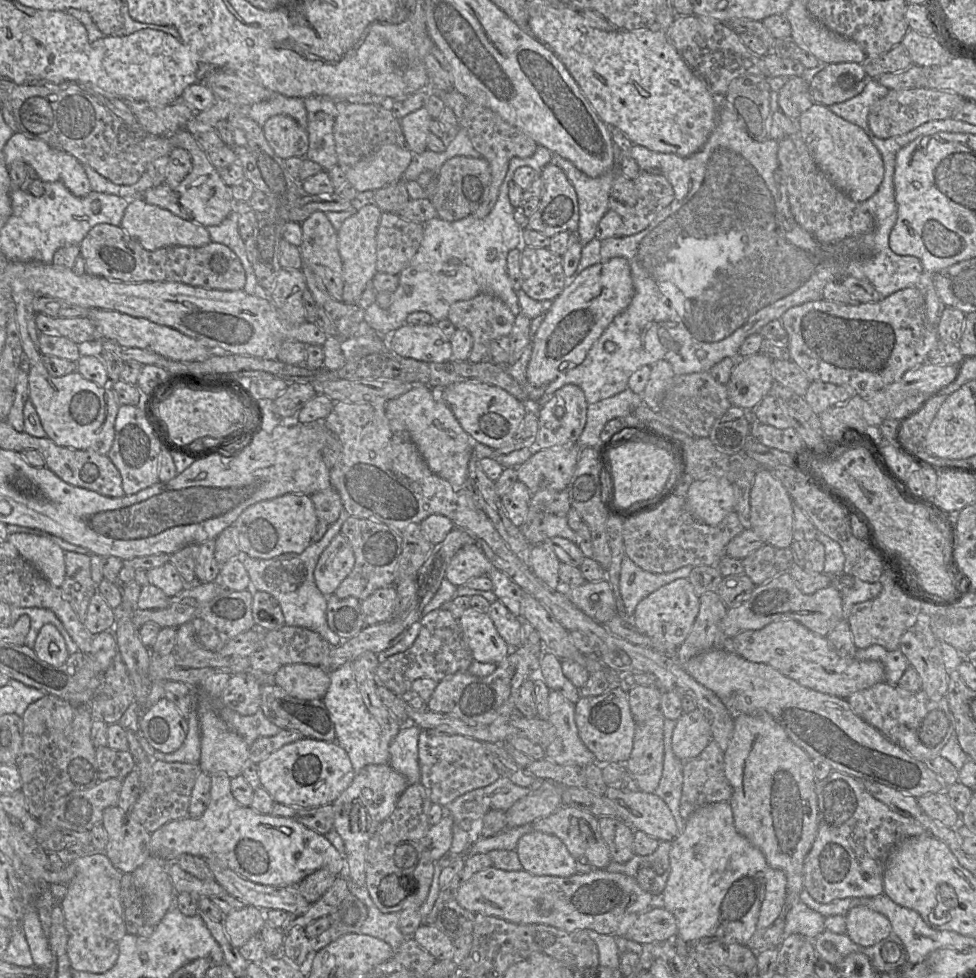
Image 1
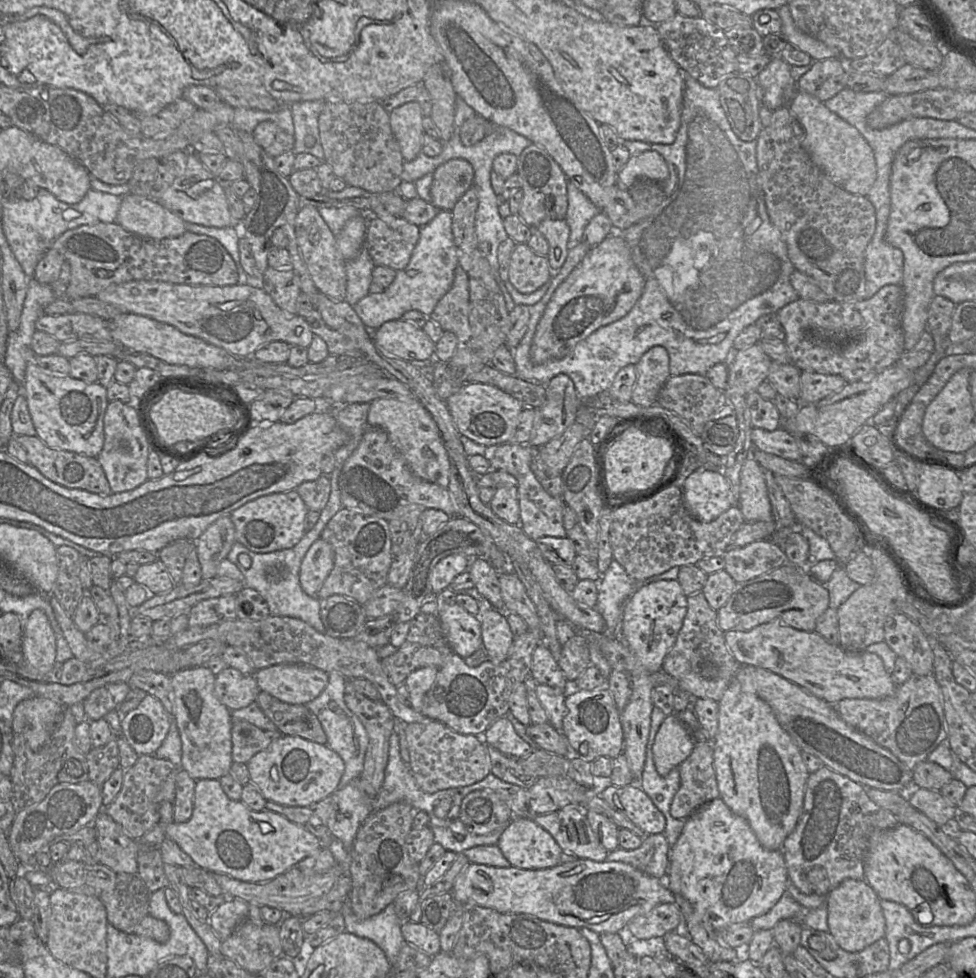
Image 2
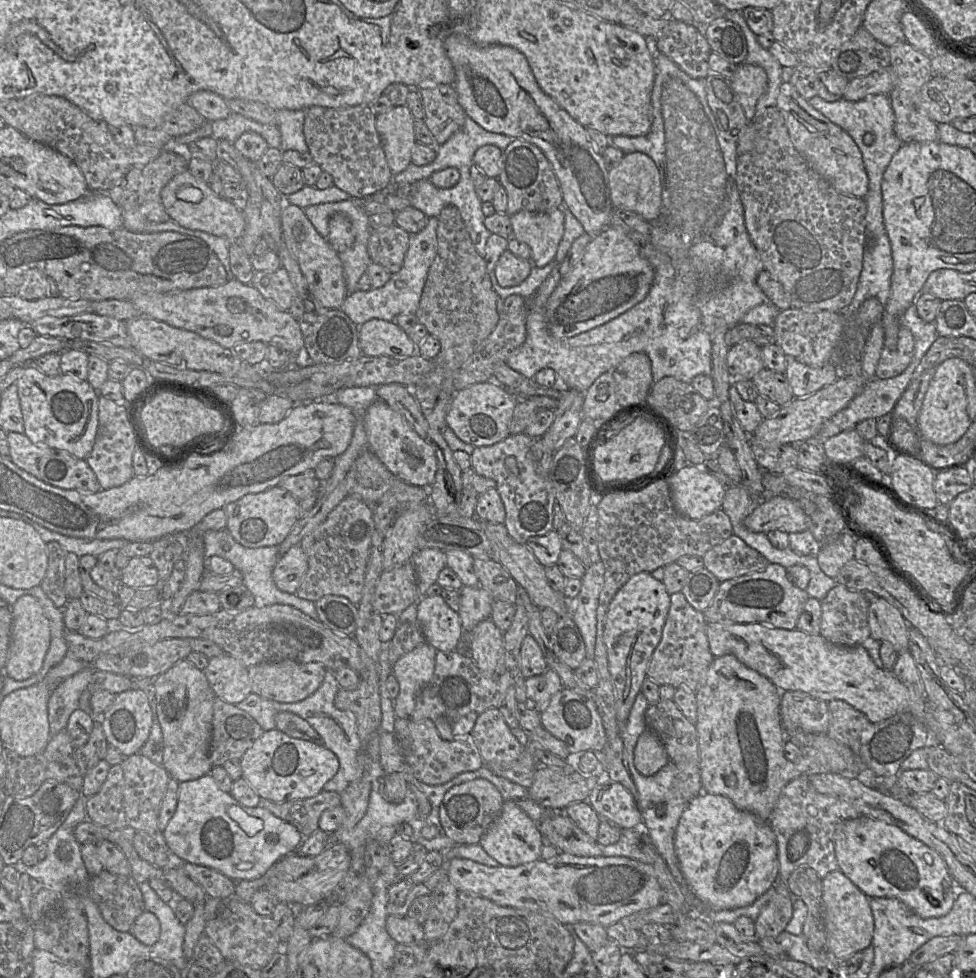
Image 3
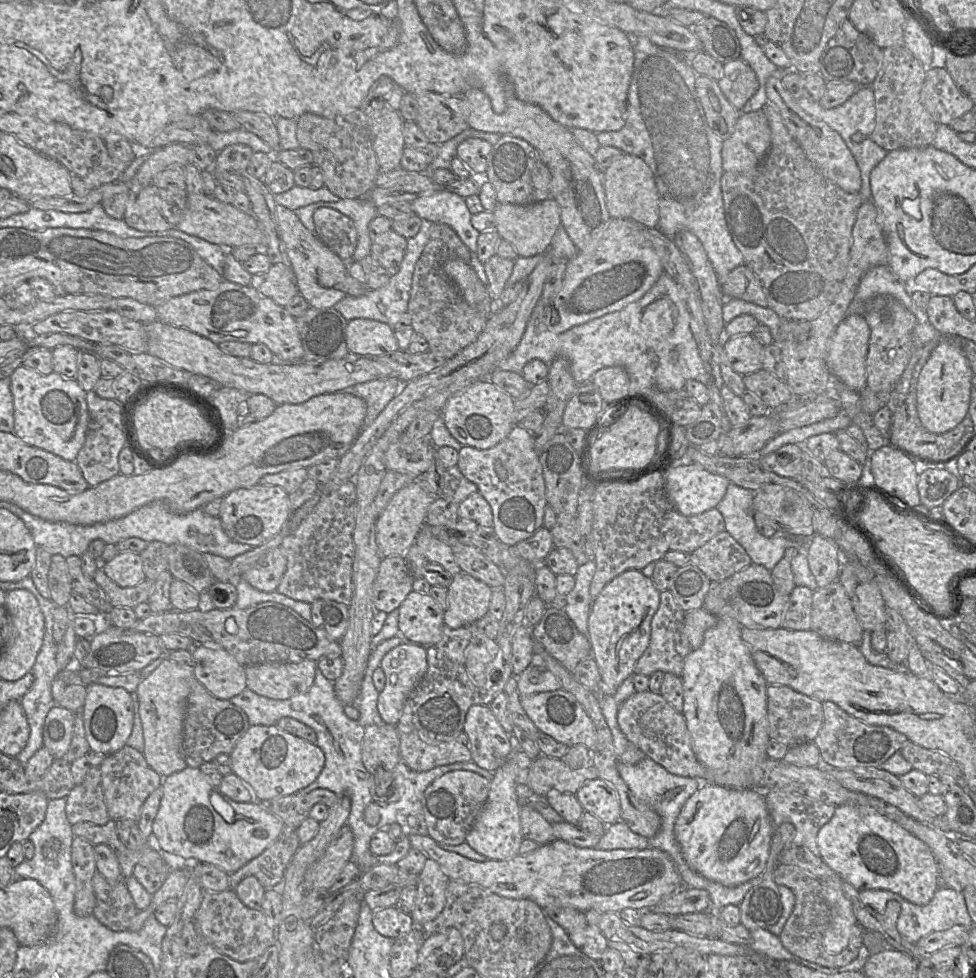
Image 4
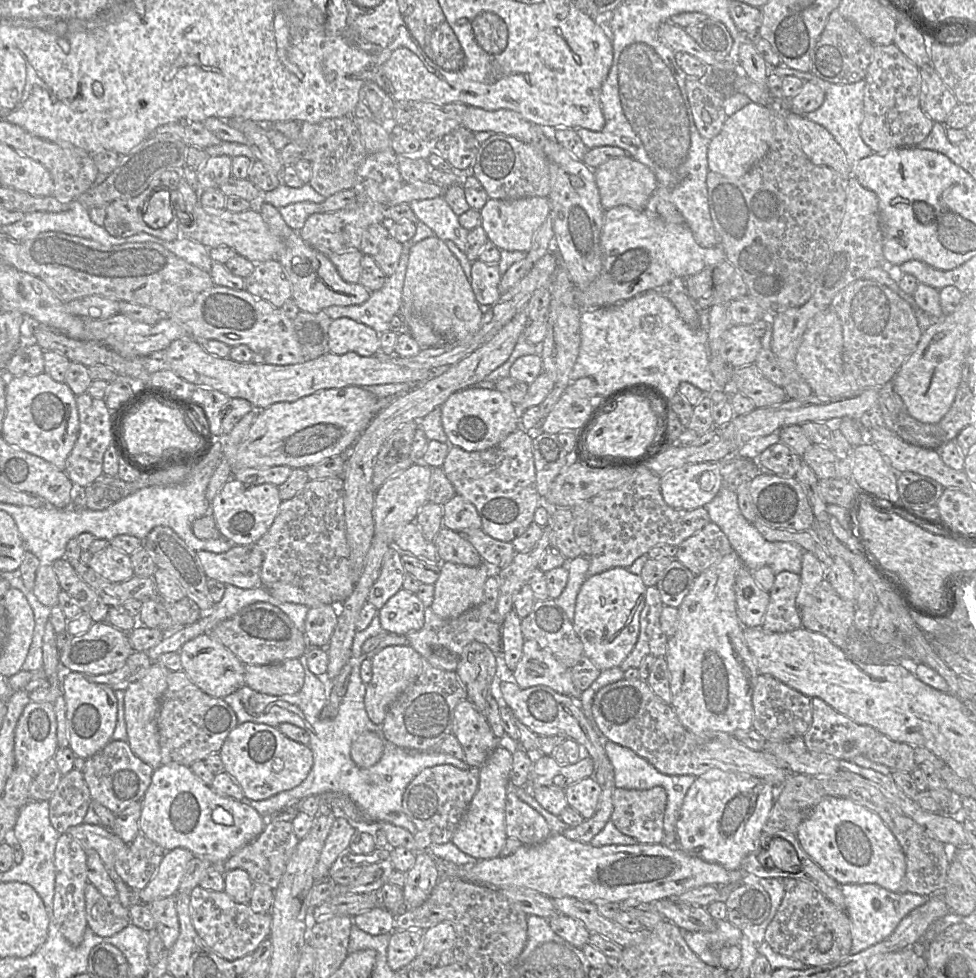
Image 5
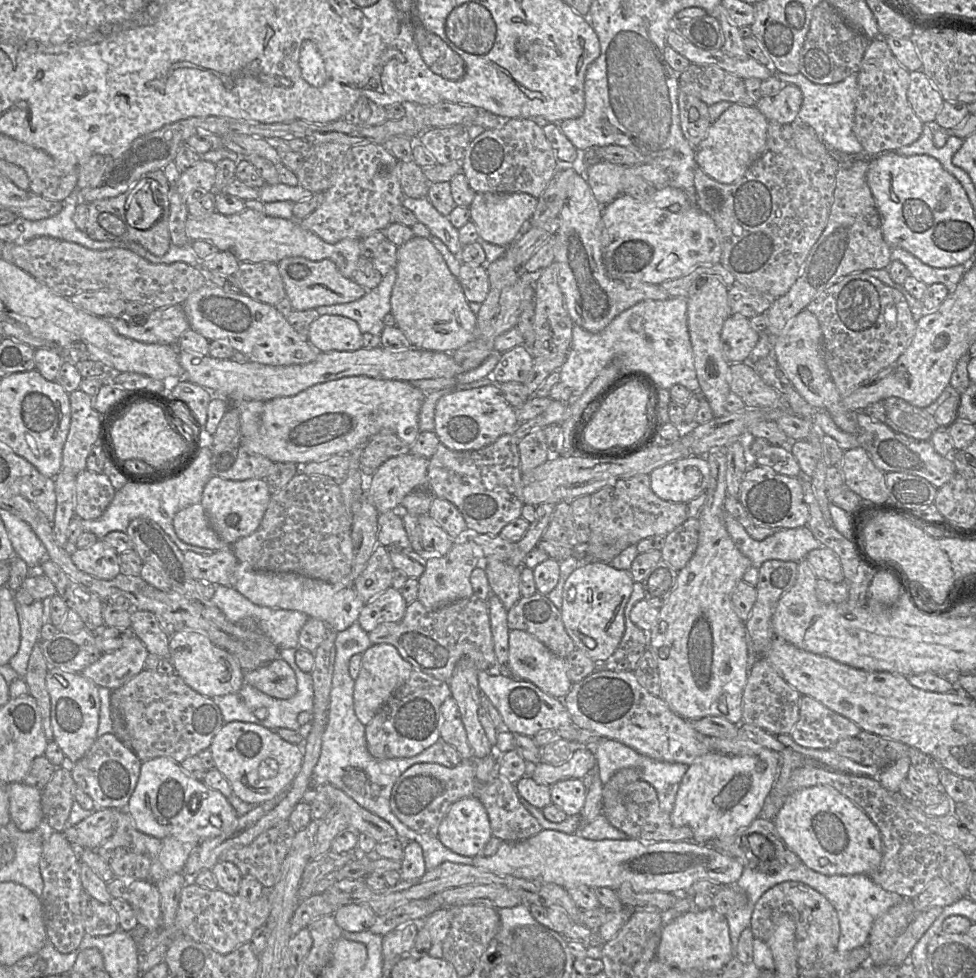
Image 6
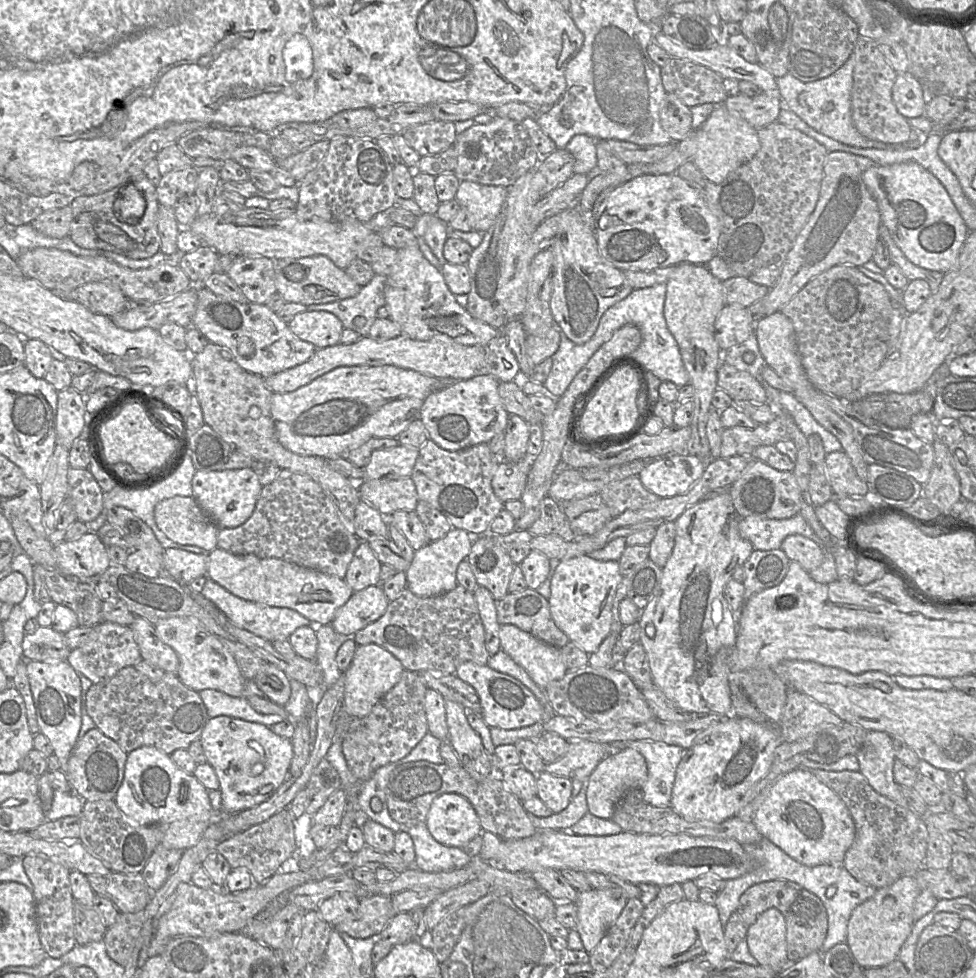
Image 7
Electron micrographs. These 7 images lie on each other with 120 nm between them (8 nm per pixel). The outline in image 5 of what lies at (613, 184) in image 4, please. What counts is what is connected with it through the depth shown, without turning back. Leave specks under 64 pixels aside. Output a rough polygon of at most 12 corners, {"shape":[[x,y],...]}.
{"shape":[[629,155],[594,170],[605,210],[644,211],[658,186]]}

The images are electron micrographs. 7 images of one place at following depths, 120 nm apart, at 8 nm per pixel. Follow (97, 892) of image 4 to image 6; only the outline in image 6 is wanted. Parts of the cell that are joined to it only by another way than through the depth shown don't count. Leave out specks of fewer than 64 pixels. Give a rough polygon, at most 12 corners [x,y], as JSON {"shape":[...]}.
{"shape":[[82,890],[85,933],[107,936],[119,930],[118,914]]}

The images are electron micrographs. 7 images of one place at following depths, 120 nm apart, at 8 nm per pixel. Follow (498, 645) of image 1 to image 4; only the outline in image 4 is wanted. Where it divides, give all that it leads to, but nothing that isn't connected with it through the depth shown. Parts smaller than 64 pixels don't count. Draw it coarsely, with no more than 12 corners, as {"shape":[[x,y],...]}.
{"shape":[[411,591],[398,608],[399,635],[424,647],[442,638],[444,610]]}

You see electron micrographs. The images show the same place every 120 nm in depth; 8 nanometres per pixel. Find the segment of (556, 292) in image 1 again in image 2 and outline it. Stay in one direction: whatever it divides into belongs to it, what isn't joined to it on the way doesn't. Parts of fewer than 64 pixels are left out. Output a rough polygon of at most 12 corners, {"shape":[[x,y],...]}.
{"shape":[[516,244],[509,282],[530,294],[554,275],[547,257]]}

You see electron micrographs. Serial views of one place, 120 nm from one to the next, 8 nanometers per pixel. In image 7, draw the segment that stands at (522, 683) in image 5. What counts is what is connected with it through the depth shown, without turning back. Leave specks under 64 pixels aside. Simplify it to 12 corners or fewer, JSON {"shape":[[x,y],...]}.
{"shape":[[515,625],[501,649],[544,689],[567,672],[561,650]]}

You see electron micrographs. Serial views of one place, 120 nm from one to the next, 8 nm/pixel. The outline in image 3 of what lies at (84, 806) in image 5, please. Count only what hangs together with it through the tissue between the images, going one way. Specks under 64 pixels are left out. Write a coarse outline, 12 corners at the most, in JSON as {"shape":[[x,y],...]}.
{"shape":[[111,766],[99,791],[86,798],[88,820],[128,827],[123,771]]}

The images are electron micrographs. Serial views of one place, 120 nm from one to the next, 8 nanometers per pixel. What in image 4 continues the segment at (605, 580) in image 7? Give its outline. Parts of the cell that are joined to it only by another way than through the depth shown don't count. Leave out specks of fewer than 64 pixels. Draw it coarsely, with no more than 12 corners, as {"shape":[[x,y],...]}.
{"shape":[[636,569],[593,600],[587,638],[613,696],[649,645],[660,591]]}

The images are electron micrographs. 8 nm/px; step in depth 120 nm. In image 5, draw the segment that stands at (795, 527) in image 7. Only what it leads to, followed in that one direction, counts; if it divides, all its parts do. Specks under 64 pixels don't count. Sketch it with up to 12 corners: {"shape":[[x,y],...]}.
{"shape":[[735,490],[704,507],[746,569],[800,575],[806,550],[767,541],[741,513]]}

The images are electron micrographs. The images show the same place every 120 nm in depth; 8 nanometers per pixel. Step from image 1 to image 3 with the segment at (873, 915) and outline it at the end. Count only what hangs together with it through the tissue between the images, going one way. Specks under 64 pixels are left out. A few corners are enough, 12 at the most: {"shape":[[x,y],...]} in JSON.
{"shape":[[840,870],[822,879],[827,943],[837,958],[871,945],[869,897]]}

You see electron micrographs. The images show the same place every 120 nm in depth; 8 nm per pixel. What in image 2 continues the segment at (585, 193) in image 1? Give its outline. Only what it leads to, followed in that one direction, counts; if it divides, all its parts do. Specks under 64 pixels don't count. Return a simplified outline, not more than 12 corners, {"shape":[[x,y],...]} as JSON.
{"shape":[[568,182],[565,221],[568,249],[583,242],[583,234],[600,210]]}

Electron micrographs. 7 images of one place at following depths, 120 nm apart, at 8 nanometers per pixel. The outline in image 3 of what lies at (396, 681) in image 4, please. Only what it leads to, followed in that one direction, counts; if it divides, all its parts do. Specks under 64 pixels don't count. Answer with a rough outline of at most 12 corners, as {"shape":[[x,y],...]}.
{"shape":[[424,643],[392,665],[400,688],[397,718],[410,718],[434,674],[436,652]]}

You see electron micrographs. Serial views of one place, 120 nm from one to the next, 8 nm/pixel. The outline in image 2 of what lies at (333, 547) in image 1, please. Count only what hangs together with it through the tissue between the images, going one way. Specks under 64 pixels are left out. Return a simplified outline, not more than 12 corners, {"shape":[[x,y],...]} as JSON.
{"shape":[[321,539],[305,554],[299,581],[316,597],[333,566],[332,546]]}

